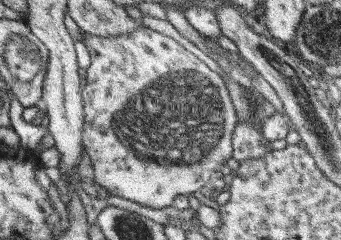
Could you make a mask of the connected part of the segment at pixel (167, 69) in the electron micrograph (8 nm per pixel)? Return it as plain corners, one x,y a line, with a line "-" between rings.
140,26
140,29
136,29
130,34
118,35
118,37
96,37
85,34
82,43
89,53
90,65
86,68
86,73
84,73
86,85
81,90
83,113
81,142
92,164
93,181
106,189
111,195
123,197
138,203
138,205
151,207
152,209
171,206
173,199
178,195
187,196
193,194
200,196
205,193
209,185
216,183
219,170
226,164
226,160
231,157
231,133
238,120
222,78
210,71
200,59
192,55
190,51
186,51
182,45
178,45
174,39
156,33
156,31
152,31
152,29
145,26

